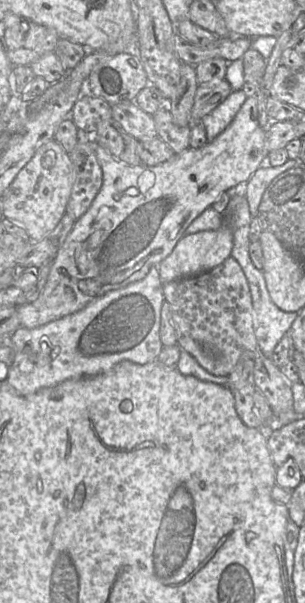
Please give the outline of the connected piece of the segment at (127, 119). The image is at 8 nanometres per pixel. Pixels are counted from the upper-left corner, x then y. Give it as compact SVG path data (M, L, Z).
M135 101L112 105L112 118L139 142L158 136L153 116L143 111Z

